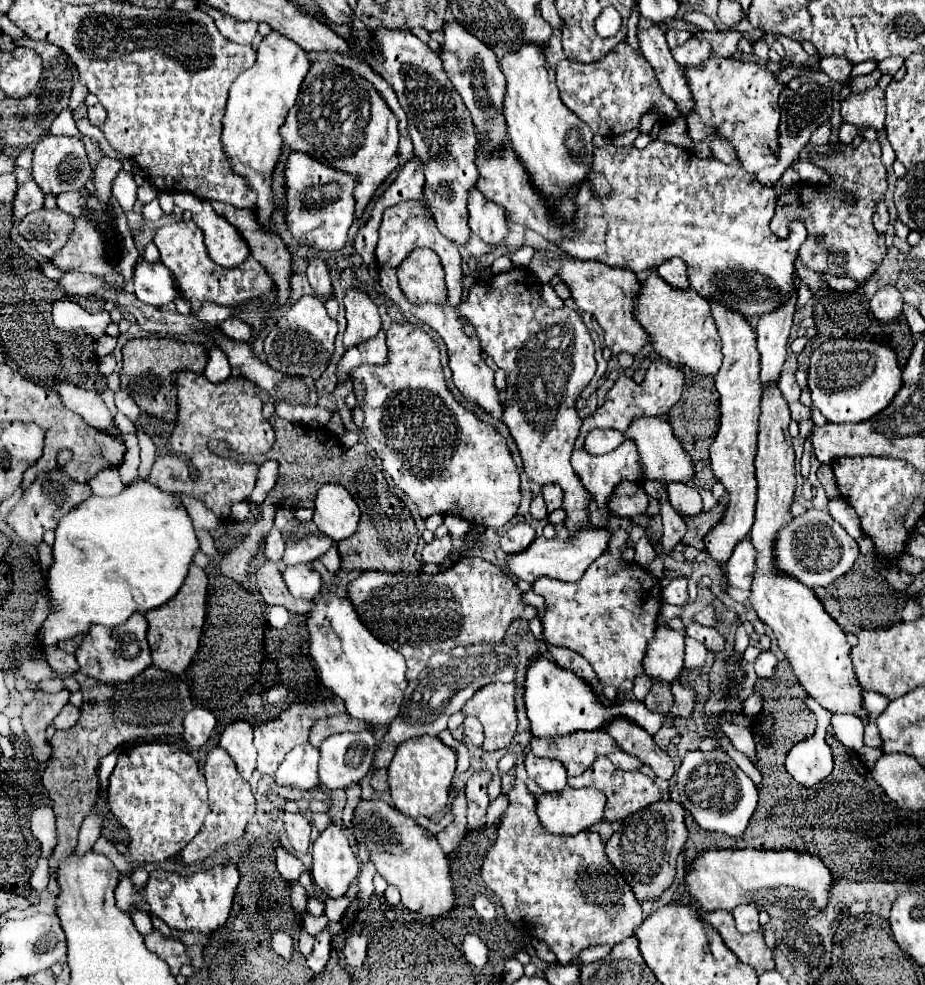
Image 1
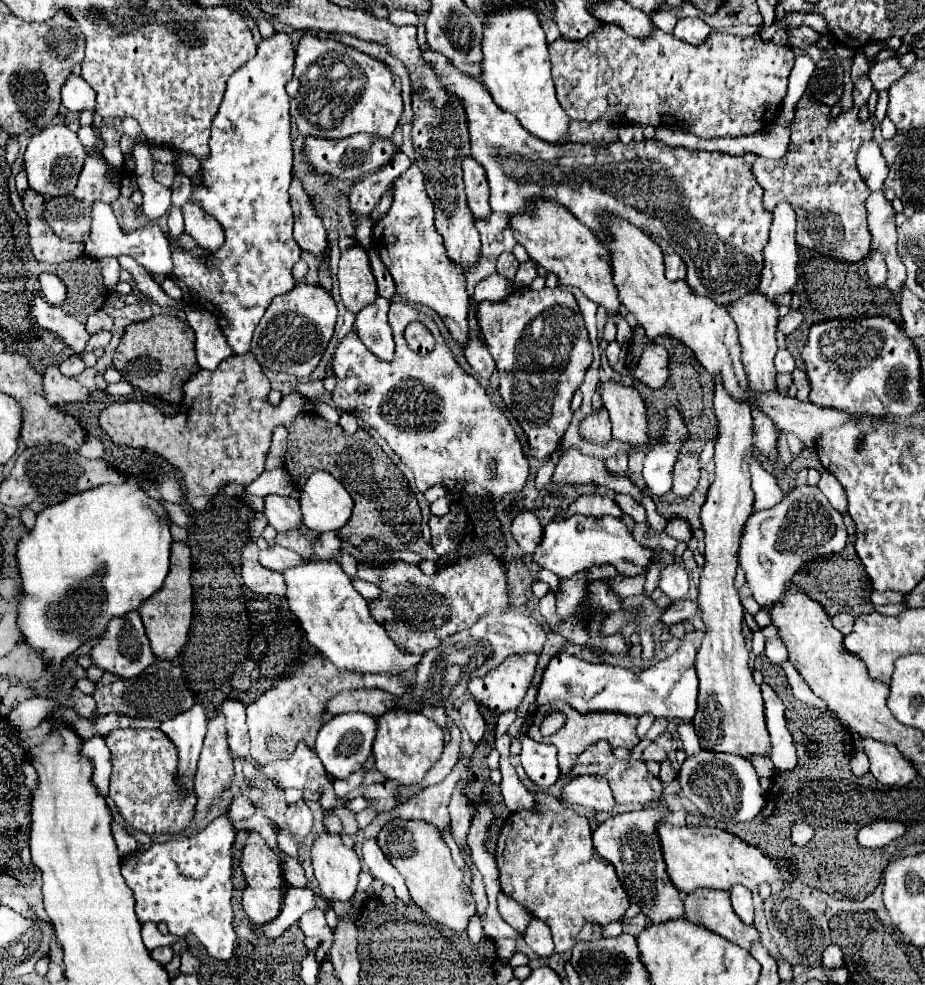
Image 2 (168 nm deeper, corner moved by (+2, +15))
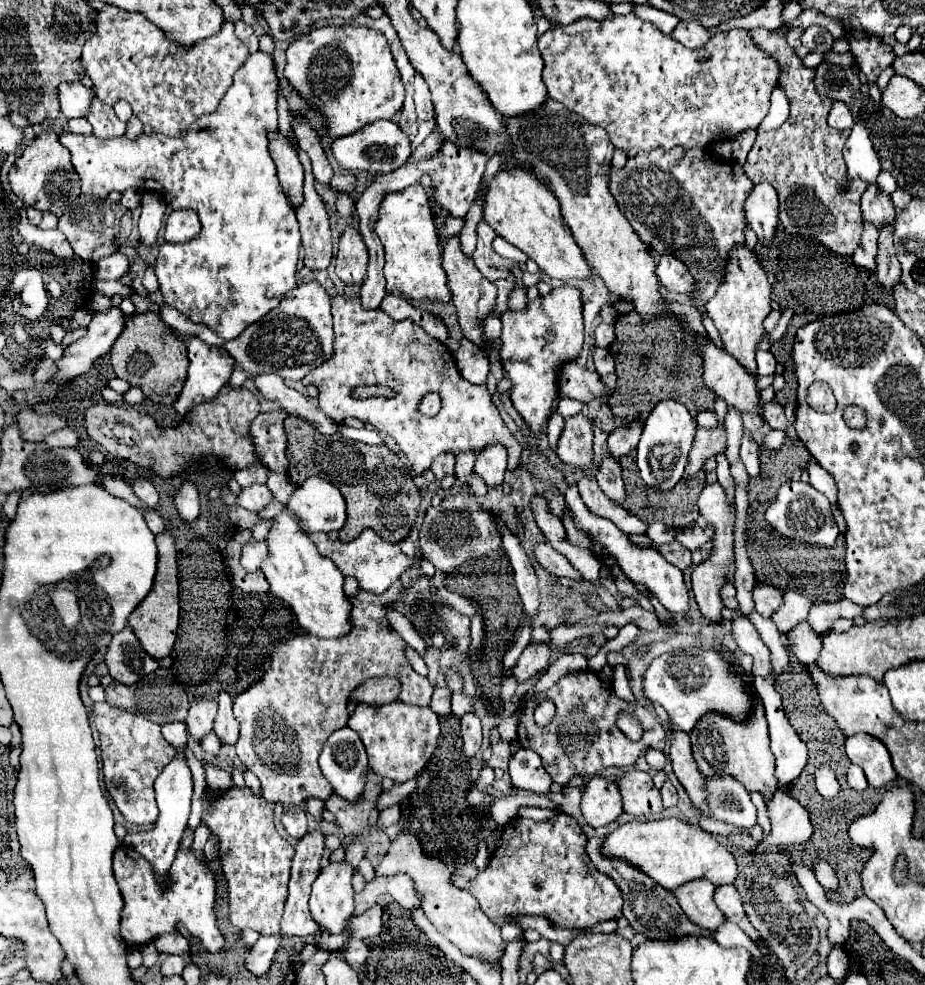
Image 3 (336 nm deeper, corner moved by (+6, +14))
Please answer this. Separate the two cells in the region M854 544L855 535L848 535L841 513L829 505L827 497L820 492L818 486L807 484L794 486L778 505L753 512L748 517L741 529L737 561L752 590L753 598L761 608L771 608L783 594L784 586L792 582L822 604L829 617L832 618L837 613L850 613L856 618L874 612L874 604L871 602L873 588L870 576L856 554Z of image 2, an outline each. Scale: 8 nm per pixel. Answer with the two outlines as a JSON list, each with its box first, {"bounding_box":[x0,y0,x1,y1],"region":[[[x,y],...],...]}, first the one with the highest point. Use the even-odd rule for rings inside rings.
[{"bounding_box":[737,486,848,608],"region":[[[794,486],[786,493],[782,502],[775,507],[753,512],[741,529],[739,546],[737,546],[737,561],[742,567],[747,585],[752,590],[753,598],[761,608],[771,608],[775,601],[783,594],[784,586],[791,582],[801,569],[811,561],[838,554],[846,547],[848,531],[839,511],[829,505],[827,497],[820,492],[818,486]]]},{"bounding_box":[791,535,874,617],"region":[[[850,535],[846,547],[838,554],[819,557],[805,565],[791,582],[804,589],[804,592],[812,599],[824,606],[829,617],[834,617],[837,613],[850,613],[853,617],[874,612],[874,604],[871,602],[871,592],[873,592],[870,576],[865,571],[865,567],[856,554],[854,547],[855,535]]]}]

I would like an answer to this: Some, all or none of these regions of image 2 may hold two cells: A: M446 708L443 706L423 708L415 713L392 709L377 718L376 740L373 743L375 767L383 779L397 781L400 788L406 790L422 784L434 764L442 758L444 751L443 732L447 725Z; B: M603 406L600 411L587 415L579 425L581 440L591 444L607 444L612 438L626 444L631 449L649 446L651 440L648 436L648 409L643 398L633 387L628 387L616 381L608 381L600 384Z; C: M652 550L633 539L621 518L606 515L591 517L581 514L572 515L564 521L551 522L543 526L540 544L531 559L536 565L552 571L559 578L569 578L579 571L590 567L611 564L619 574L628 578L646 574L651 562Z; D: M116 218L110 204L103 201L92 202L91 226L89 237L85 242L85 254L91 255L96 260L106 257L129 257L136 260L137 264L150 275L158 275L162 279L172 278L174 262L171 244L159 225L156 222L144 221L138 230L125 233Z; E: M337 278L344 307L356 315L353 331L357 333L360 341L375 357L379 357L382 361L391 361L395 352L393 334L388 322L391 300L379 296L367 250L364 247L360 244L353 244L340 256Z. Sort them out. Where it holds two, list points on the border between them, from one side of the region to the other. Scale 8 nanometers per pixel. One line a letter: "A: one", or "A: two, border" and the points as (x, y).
A: two, border (422, 714), (431, 718), (443, 730)
B: two, border (603, 405), (607, 410), (611, 423), (611, 435), (613, 437)
C: one
D: one
E: two, border (379, 296), (367, 305), (355, 314)

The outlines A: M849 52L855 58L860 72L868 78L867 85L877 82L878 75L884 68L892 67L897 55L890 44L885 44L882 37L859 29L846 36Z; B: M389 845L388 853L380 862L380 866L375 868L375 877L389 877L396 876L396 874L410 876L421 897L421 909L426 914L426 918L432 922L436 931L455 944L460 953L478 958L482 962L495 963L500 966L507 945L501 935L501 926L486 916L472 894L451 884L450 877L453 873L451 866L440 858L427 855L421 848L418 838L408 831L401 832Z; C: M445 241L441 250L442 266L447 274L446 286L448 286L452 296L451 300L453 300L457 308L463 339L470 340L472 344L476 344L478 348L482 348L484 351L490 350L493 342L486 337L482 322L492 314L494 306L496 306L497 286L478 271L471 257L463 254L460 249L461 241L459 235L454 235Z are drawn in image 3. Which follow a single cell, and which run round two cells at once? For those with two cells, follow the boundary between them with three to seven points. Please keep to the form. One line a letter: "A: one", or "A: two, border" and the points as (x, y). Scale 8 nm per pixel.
A: one
B: one
C: one

